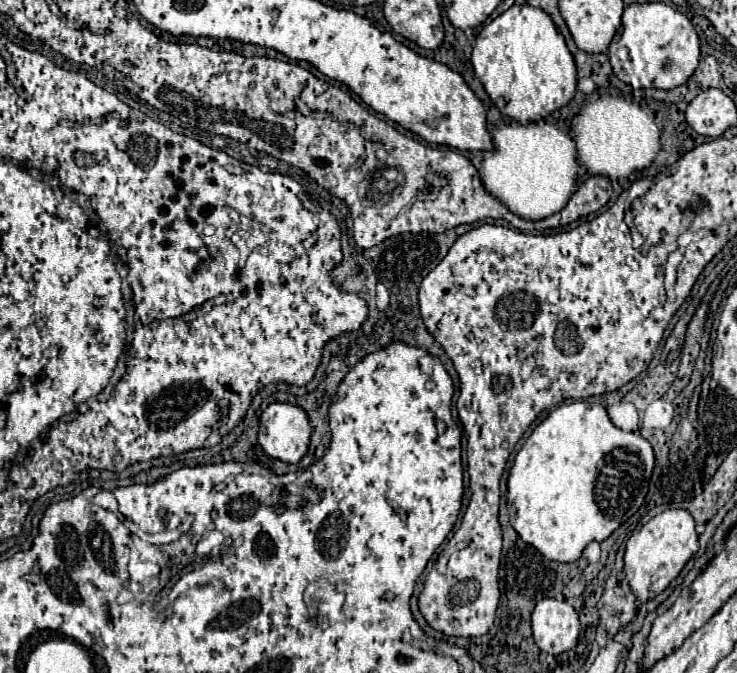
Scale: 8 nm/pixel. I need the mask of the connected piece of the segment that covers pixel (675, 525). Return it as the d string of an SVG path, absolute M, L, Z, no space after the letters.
M665 510L653 516L625 546L625 576L633 594L645 602L661 594L679 576L687 560L699 550L695 522L687 510Z

